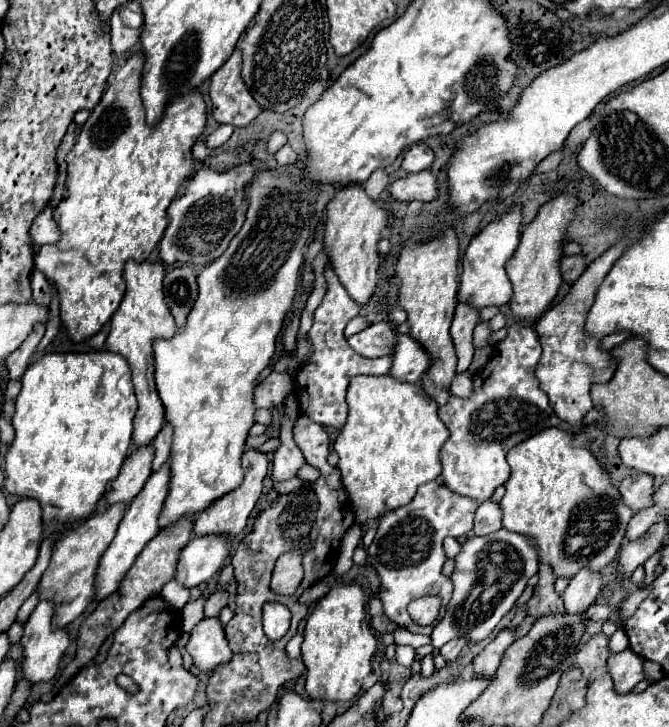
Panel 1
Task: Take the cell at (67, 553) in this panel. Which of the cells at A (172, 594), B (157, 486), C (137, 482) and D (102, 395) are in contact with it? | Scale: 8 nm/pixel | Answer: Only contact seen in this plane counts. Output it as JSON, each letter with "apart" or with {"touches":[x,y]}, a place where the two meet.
{"A":"apart","B":{"touches":[106,551]},"C":{"touches":[118,502]},"D":{"touches":[90,515]}}

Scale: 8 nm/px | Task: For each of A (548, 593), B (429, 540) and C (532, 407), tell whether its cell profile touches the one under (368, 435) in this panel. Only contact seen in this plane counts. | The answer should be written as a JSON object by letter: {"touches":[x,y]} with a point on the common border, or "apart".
{"A":"apart","B":{"touches":[410,501]},"C":{"touches":[447,438]}}

